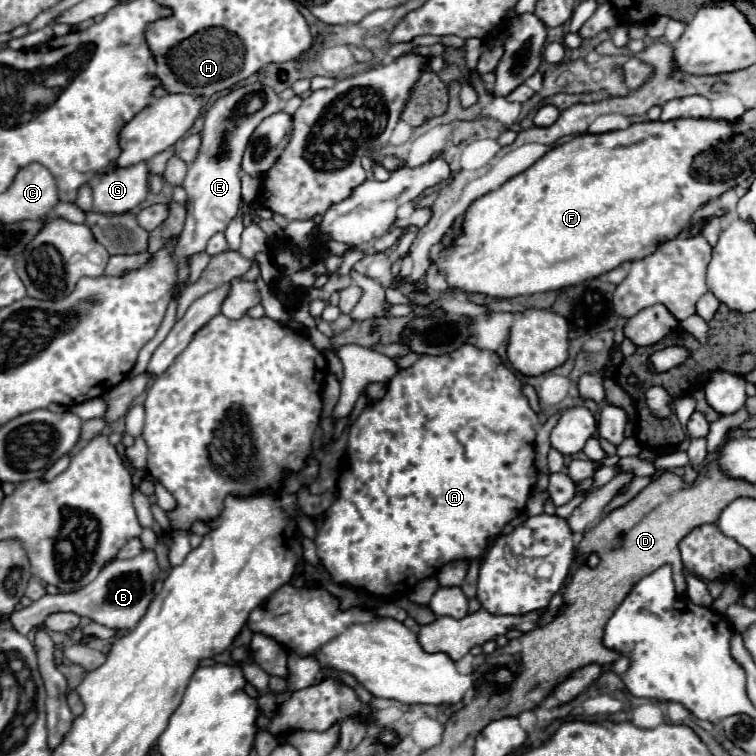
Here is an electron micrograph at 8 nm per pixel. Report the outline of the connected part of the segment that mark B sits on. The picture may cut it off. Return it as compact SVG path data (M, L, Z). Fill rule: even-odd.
M142 550L138 556L130 560L112 560L100 570L96 580L92 580L88 586L68 594L44 594L28 608L12 612L8 620L16 632L28 634L32 628L36 628L36 624L42 624L46 616L50 616L52 612L74 612L78 616L88 616L90 620L114 630L132 630L146 614L150 602L154 600L154 580L158 578L158 574L160 570L156 554L152 550Z

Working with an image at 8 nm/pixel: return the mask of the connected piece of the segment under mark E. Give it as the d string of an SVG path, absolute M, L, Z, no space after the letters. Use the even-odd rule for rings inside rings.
M256 82L250 86L240 86L230 94L218 98L214 106L204 116L202 130L202 148L194 164L190 164L186 178L182 182L188 194L188 216L184 230L180 234L180 242L176 248L176 256L180 260L178 274L180 282L188 280L188 262L186 258L206 250L206 242L238 216L240 206L240 156L254 132L254 128L268 116L280 112L280 96L272 88Z

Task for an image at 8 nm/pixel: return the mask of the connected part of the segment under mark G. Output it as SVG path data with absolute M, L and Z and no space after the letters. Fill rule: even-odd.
M146 162L116 168L112 166L94 182L94 210L100 214L124 214L136 208L148 194Z

